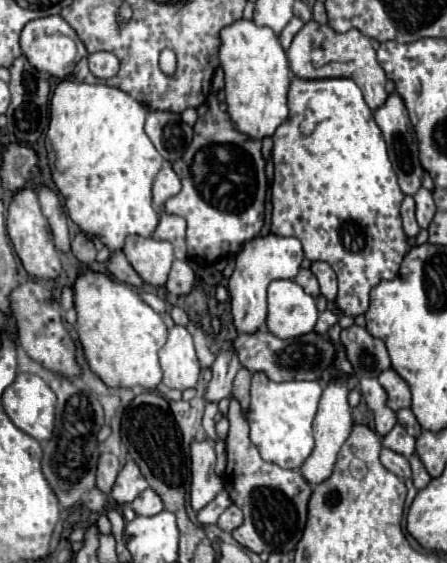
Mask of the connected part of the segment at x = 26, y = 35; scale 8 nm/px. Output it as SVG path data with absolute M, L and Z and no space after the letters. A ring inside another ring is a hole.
M46 16L46 18L36 18L34 22L28 22L20 34L20 48L22 48L22 54L38 72L46 72L56 78L70 76L74 64L88 55L84 44L62 16Z

